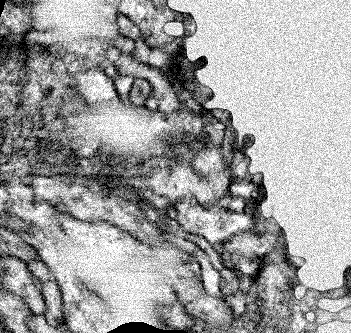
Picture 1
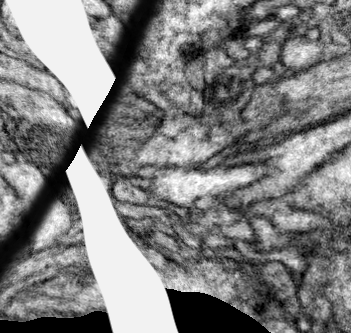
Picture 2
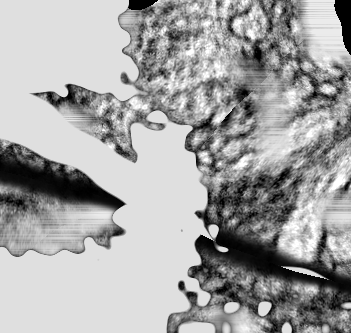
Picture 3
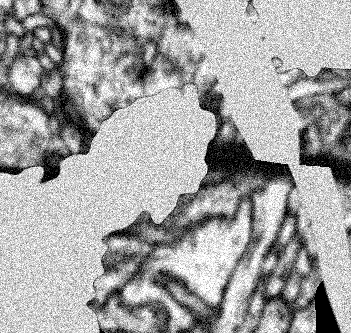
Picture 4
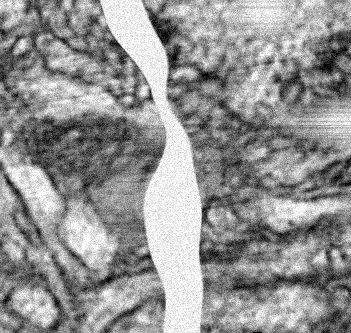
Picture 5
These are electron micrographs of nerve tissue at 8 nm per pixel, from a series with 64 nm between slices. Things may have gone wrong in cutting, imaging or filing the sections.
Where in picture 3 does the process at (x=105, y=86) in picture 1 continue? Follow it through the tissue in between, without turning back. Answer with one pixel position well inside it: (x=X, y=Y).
(x=295, y=91)

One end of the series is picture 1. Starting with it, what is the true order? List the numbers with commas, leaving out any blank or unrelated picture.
1, 4, 2, 5, 3

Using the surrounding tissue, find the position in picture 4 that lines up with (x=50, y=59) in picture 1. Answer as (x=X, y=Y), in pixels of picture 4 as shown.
(x=328, y=102)

